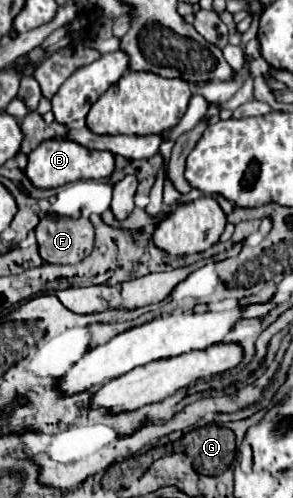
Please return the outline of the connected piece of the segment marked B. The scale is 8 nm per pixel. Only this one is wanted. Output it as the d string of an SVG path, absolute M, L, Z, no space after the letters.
M47 139L37 145L29 153L29 163L25 175L31 179L35 187L59 187L71 181L79 179L103 179L111 177L115 171L115 155L109 155L109 151L89 151L87 147L81 147L79 143L73 143L71 139Z

